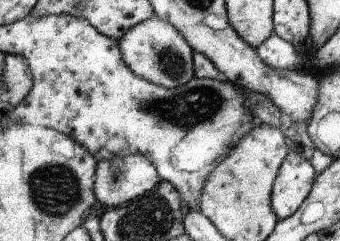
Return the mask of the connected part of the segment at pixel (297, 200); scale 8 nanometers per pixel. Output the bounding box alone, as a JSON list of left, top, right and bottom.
[272,151,318,221]

